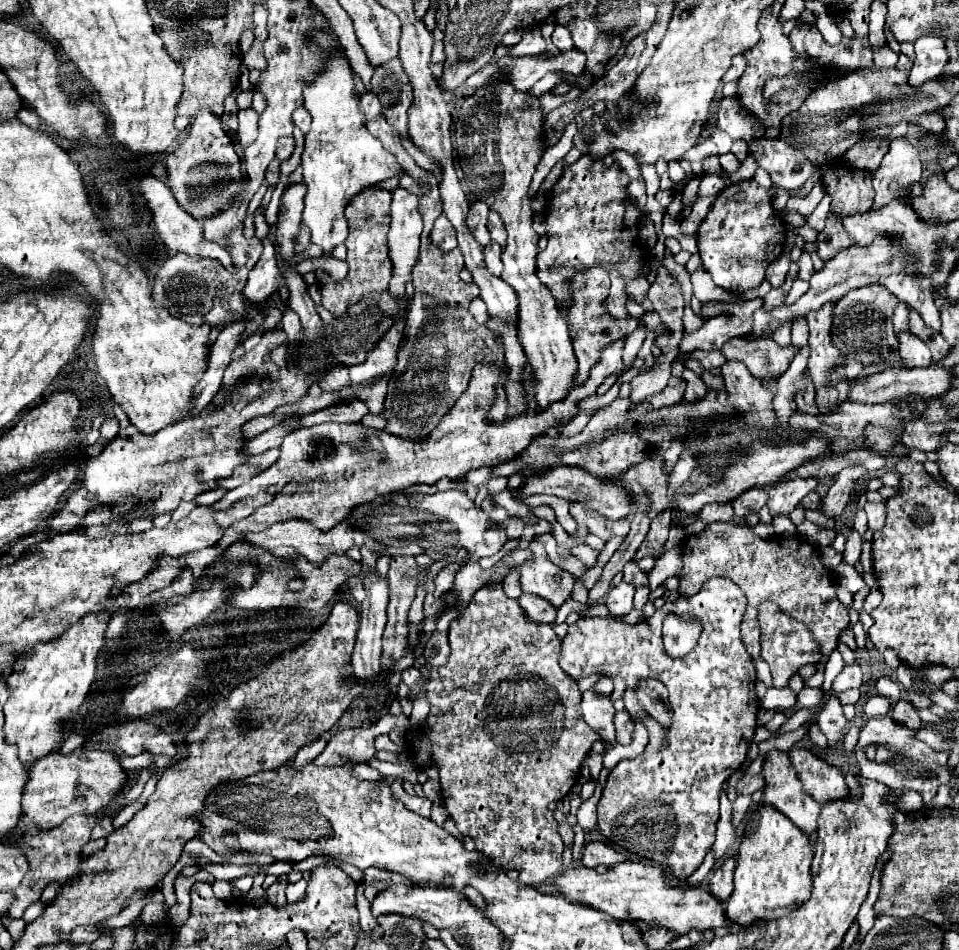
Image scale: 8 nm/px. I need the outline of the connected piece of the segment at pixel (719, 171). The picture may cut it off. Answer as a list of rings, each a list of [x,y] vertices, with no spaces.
[[[712,155],[712,157],[706,157],[706,159],[702,161],[702,167],[706,169],[706,175],[714,173],[714,175],[722,177],[724,185],[730,185],[730,183],[732,183],[732,181],[730,181],[730,177],[728,177],[728,173],[726,173],[726,171],[722,169],[720,163],[718,163],[718,155]]]

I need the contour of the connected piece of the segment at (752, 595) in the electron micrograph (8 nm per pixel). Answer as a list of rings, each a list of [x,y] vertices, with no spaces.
[[[716,522],[708,525],[702,533],[692,535],[684,541],[682,545],[682,561],[684,567],[678,575],[680,587],[678,593],[680,595],[694,595],[698,591],[698,585],[702,585],[702,581],[710,579],[710,577],[728,577],[732,579],[736,585],[742,587],[742,591],[748,597],[748,607],[746,607],[746,621],[742,621],[742,639],[746,641],[746,647],[750,649],[752,657],[760,655],[760,625],[758,625],[758,607],[764,601],[772,601],[776,603],[782,613],[788,613],[790,617],[794,617],[796,621],[804,623],[814,641],[818,643],[820,649],[820,659],[828,657],[836,645],[838,645],[838,633],[844,625],[850,623],[850,615],[846,611],[846,607],[838,601],[836,597],[836,589],[834,589],[834,575],[822,565],[818,549],[812,547],[806,541],[800,539],[760,539],[752,530],[748,530],[741,526],[734,526],[732,522]]]

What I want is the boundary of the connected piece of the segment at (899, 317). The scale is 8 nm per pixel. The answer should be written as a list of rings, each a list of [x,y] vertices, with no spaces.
[[[898,303],[898,305],[896,305],[892,321],[894,321],[894,333],[896,333],[896,335],[898,335],[900,331],[908,329],[908,309],[906,309],[902,303]]]

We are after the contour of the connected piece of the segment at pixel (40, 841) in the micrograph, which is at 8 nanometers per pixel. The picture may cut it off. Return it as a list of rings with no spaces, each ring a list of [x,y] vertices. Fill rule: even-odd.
[[[73,815],[66,819],[60,827],[40,831],[38,835],[24,835],[22,837],[22,841],[26,841],[26,845],[34,845],[36,849],[26,853],[26,859],[30,863],[30,871],[22,879],[20,887],[14,891],[16,901],[8,909],[10,917],[22,917],[24,909],[30,903],[40,899],[40,895],[42,895],[42,891],[44,891],[44,887],[48,883],[52,883],[52,881],[62,883],[62,881],[66,881],[66,879],[70,879],[70,877],[74,877],[78,873],[78,867],[84,861],[82,849],[90,841],[90,833],[92,833],[94,823],[96,823],[96,819],[92,815]]]

